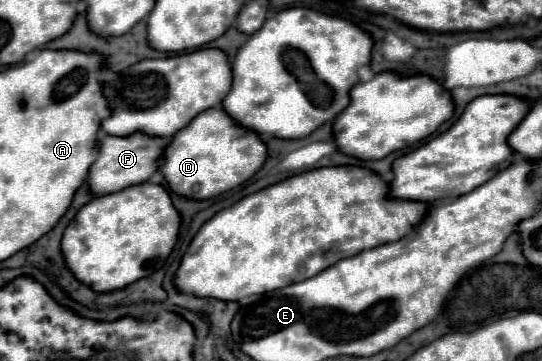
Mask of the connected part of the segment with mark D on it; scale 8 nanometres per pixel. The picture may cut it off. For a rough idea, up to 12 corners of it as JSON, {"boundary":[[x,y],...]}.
{"boundary":[[209,108],[163,150],[171,192],[215,198],[265,162],[261,138]]}

